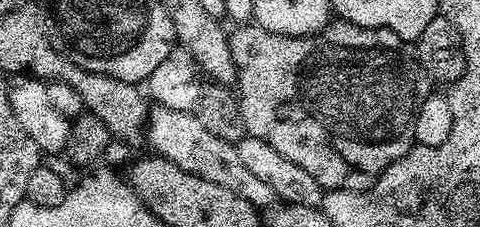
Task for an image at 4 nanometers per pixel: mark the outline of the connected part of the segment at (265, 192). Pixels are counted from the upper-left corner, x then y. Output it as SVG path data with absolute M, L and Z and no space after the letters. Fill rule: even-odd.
M154 104L149 107L144 123L144 134L148 139L155 155L159 158L167 158L172 164L184 168L184 172L200 176L204 180L212 180L212 184L220 184L236 196L251 202L256 208L269 208L275 205L276 199L272 188L259 180L244 164L240 164L237 145L233 142L225 142L200 124L196 116L188 110L176 108L164 108Z

